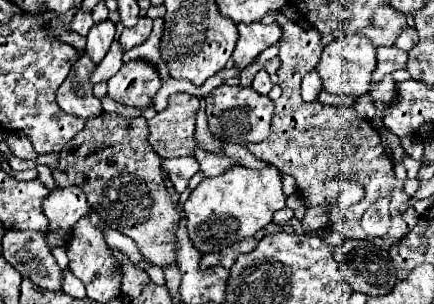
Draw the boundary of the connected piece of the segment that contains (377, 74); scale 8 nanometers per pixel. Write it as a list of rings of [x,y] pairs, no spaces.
[[[392,45],[392,47],[378,47],[378,65],[376,65],[372,83],[378,83],[386,75],[392,75],[398,69],[404,69],[406,67],[406,59],[408,59],[408,53],[398,49],[396,45]]]

